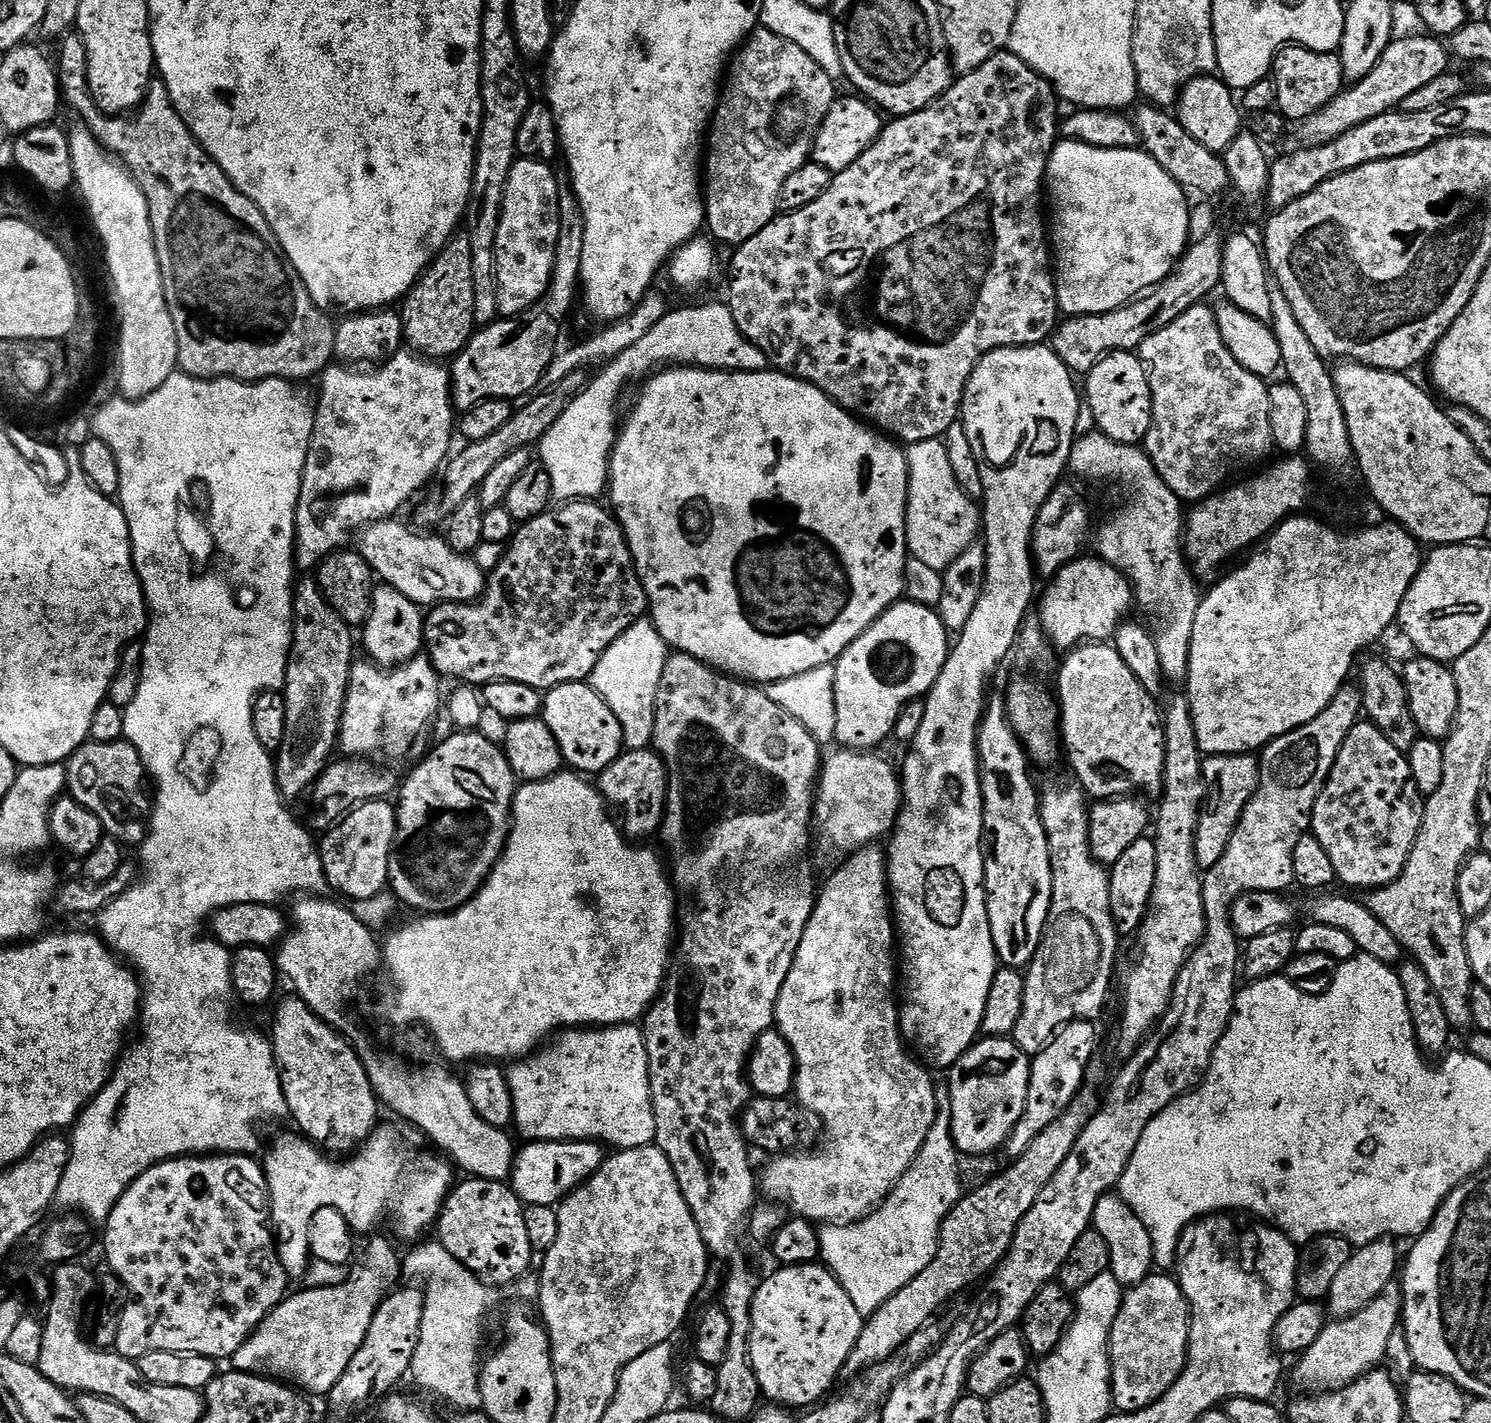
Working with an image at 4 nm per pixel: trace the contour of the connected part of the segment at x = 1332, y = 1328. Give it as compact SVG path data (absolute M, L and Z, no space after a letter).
M1393 1282L1362 1310L1352 1316L1325 1323L1322 1334L1318 1334L1318 1342L1314 1342L1314 1346L1307 1348L1295 1361L1297 1364L1296 1373L1292 1376L1293 1382L1308 1394L1331 1392L1345 1388L1359 1376L1377 1369L1385 1363L1390 1334L1394 1326L1402 1322L1403 1310L1404 1293L1399 1283Z

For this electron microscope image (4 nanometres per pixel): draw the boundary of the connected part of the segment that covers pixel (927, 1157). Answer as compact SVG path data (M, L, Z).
M937 1111L934 1126L930 1126L928 1141L922 1146L910 1170L906 1170L904 1177L892 1187L888 1199L883 1200L875 1212L863 1216L861 1220L850 1224L825 1224L819 1229L820 1260L823 1267L831 1272L832 1277L842 1286L842 1290L850 1294L861 1316L867 1318L875 1314L878 1306L894 1298L894 1294L898 1294L898 1290L902 1290L906 1282L918 1278L918 1274L922 1274L922 1270L930 1266L940 1245L940 1231L944 1219L962 1195L959 1159L961 1160L961 1157L952 1137L951 1111Z

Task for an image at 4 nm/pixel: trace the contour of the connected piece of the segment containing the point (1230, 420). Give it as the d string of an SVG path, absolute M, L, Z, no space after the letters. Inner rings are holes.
M1204 302L1195 304L1190 310L1186 310L1186 314L1174 318L1174 322L1170 322L1170 326L1158 330L1154 334L1150 334L1150 338L1146 338L1146 342L1142 342L1142 346L1138 350L1139 358L1143 362L1144 369L1148 375L1150 394L1152 395L1152 421L1150 422L1148 435L1144 437L1142 447L1148 453L1149 458L1152 459L1152 464L1158 470L1162 482L1166 482L1166 486L1170 486L1172 493L1182 502L1188 502L1188 500L1192 500L1191 502L1199 502L1221 491L1229 481L1241 475L1239 472L1243 468L1252 468L1255 464L1260 463L1260 465L1263 465L1265 463L1263 460L1267 458L1268 451L1273 451L1274 448L1272 431L1270 430L1269 385L1261 377L1247 372L1236 361L1234 354L1230 354L1230 350L1222 342L1222 334L1218 330L1215 311L1211 307L1207 308L1208 306Z

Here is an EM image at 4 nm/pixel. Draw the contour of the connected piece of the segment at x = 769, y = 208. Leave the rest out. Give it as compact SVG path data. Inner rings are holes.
M757 27L743 41L739 51L735 53L736 61L733 64L731 61L727 69L716 110L710 117L710 127L706 132L706 228L712 231L713 241L721 240L724 244L732 244L731 246L745 244L750 238L757 236L771 220L776 219L782 182L786 182L786 178L790 178L790 174L794 174L798 166L809 163L812 155L816 140L806 138L806 142L794 146L790 140L776 138L770 130L766 130L774 104L780 100L782 94L794 92L798 84L806 88L806 94L810 90L810 108L814 108L818 116L825 116L838 98L837 81L833 76L826 74L826 70L822 70L822 66L818 66L818 62L814 62L814 58L810 58L810 54L806 54L802 46L786 42L786 38L774 34L769 28Z

